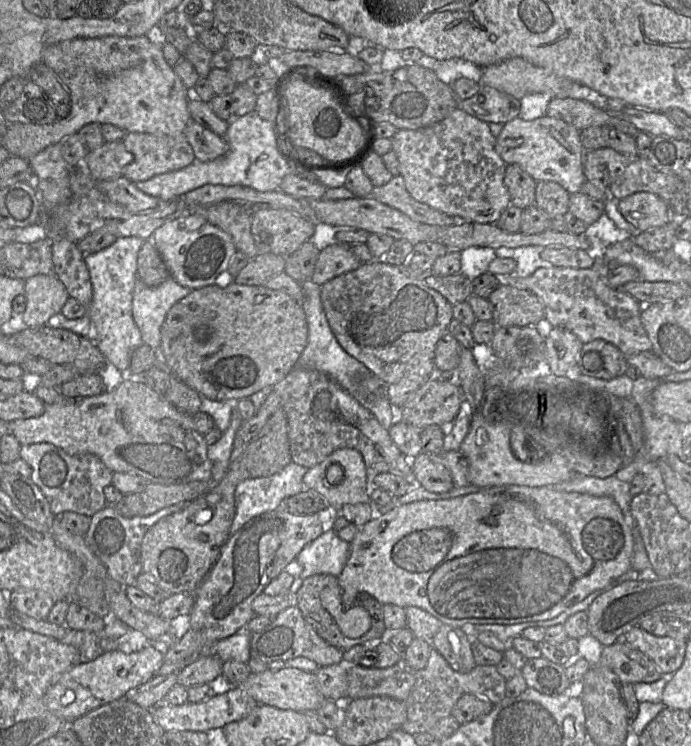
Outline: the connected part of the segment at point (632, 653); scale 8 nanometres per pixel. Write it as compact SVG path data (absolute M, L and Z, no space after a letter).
M628 643L604 646L600 663L609 667L623 684L652 683L663 676L650 658Z

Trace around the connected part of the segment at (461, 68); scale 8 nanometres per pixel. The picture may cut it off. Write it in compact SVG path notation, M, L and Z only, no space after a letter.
M424 54L415 64L432 70L438 79L447 85L452 85L461 77L479 82L482 76L481 67L475 65L471 61L459 58L437 60Z

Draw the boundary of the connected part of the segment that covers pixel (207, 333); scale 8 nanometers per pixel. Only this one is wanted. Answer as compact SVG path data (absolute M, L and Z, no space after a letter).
M227 272L216 283L192 290L168 311L161 327L158 352L170 371L202 397L212 400L249 398L284 379L298 365L308 342L308 321L302 303L285 292L263 285L227 281Z

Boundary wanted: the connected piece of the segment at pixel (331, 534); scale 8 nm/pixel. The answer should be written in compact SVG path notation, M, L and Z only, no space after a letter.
M333 529L324 531L306 544L297 555L302 566L302 580L316 574L330 574L338 578L348 557L350 544L338 537Z

